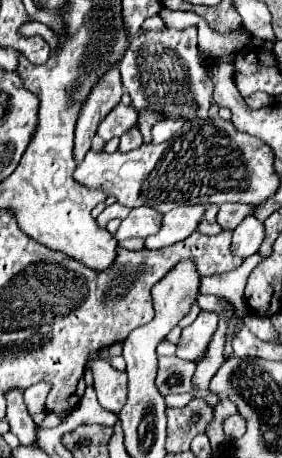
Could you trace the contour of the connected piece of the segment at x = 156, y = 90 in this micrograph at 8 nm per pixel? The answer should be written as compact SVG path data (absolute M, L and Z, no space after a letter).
M189 26L183 30L175 28L163 28L159 32L145 32L131 40L131 46L127 48L127 54L123 56L123 62L119 64L123 86L129 92L133 106L137 114L143 110L159 112L163 114L163 120L195 120L195 118L207 118L209 106L211 106L211 94L213 94L213 82L211 82L211 70L203 66L197 50L197 26Z

